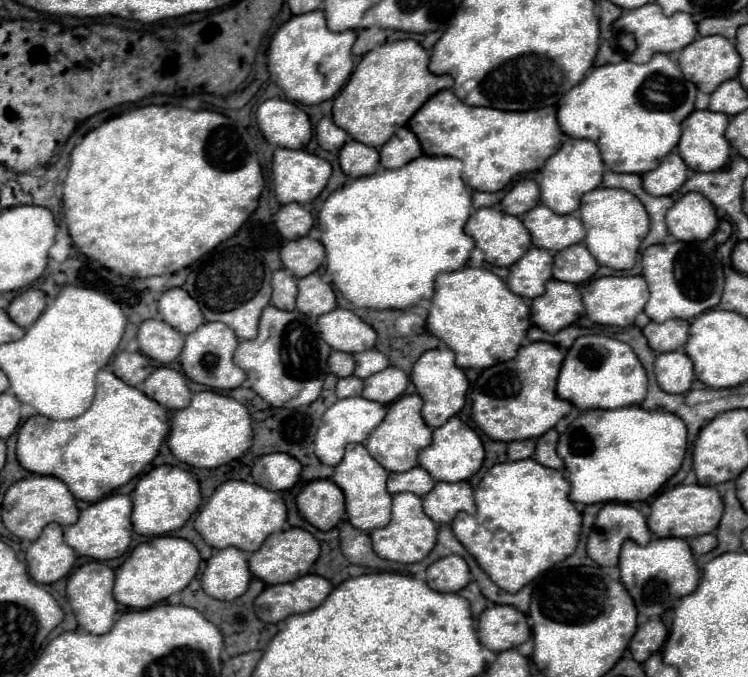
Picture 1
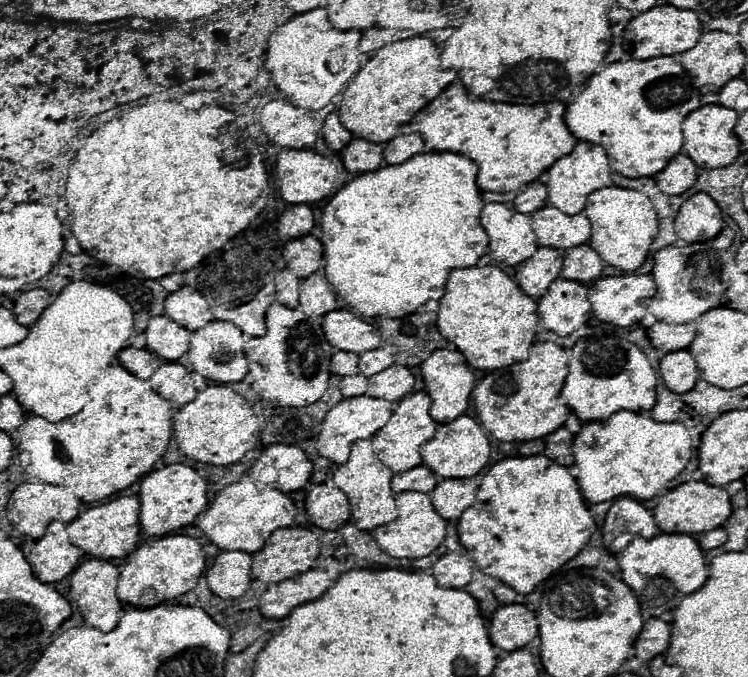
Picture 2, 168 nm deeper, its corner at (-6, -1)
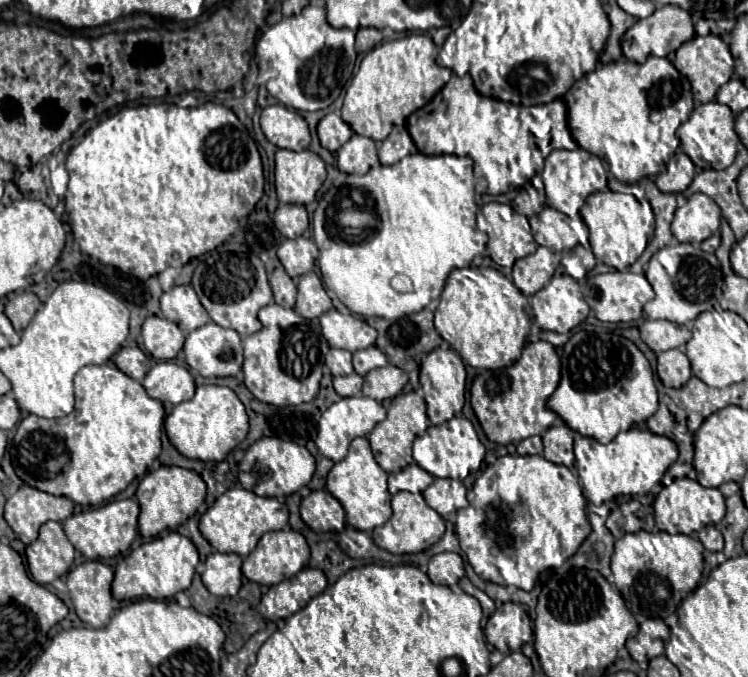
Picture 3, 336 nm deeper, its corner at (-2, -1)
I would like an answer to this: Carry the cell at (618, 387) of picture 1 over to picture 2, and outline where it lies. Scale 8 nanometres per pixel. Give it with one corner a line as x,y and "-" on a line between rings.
584,336
570,350
570,372
560,400
582,422
606,420
618,410
650,410
656,402
656,374
648,356
636,344
618,336

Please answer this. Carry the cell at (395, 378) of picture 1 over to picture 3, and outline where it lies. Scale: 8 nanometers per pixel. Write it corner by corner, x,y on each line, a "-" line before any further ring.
388,364
388,366
382,366
382,368
376,368
376,370
370,370
366,376
364,376
364,388
362,388
362,394
368,396
368,398
374,398
378,402
382,400
388,400
388,398
394,398
402,392
404,384
408,382
408,376
404,370

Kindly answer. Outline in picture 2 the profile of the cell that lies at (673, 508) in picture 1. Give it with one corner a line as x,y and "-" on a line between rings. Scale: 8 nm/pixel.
684,482
678,488
669,489
659,498
654,510
656,525
667,534
702,534
714,528
722,528
732,514
732,502
724,488
706,482

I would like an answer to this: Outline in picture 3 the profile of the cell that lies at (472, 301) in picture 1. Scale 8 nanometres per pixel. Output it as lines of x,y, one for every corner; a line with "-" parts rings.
454,268
434,318
438,334
472,368
506,368
518,360
530,330
528,298
494,268

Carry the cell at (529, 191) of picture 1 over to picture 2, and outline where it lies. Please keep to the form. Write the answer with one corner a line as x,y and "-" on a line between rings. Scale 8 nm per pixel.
533,182
520,192
514,200
514,208
524,214
534,214
548,204
548,190
542,182

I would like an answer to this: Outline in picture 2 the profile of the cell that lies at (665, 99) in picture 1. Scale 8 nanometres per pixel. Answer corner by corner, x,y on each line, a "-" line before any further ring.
672,56
612,62
572,92
570,100
566,102
566,124
578,140
600,144
606,148
612,171
628,178
654,176
668,164
672,156
680,152
684,144
682,120
700,104
702,92
694,84
694,78

